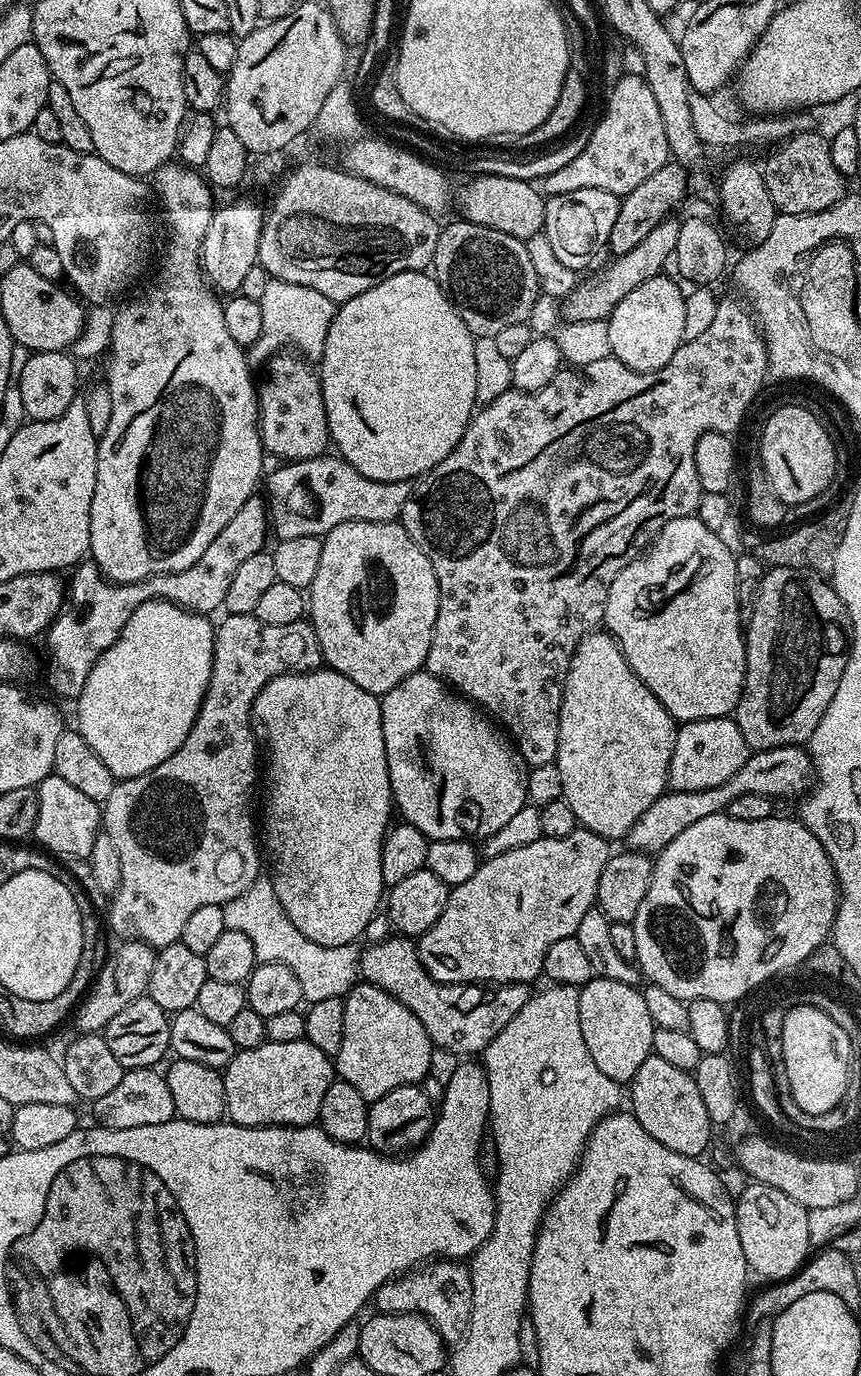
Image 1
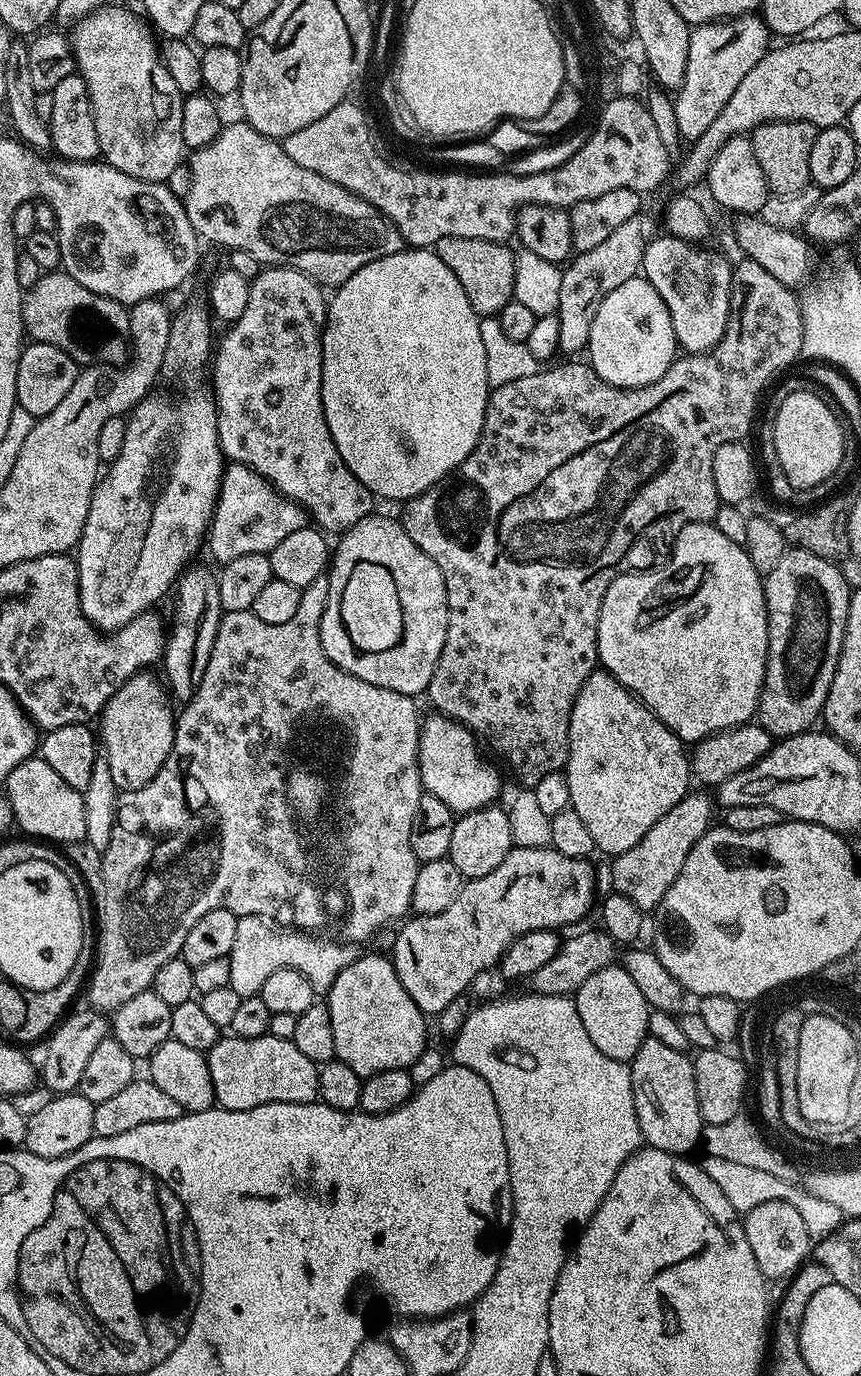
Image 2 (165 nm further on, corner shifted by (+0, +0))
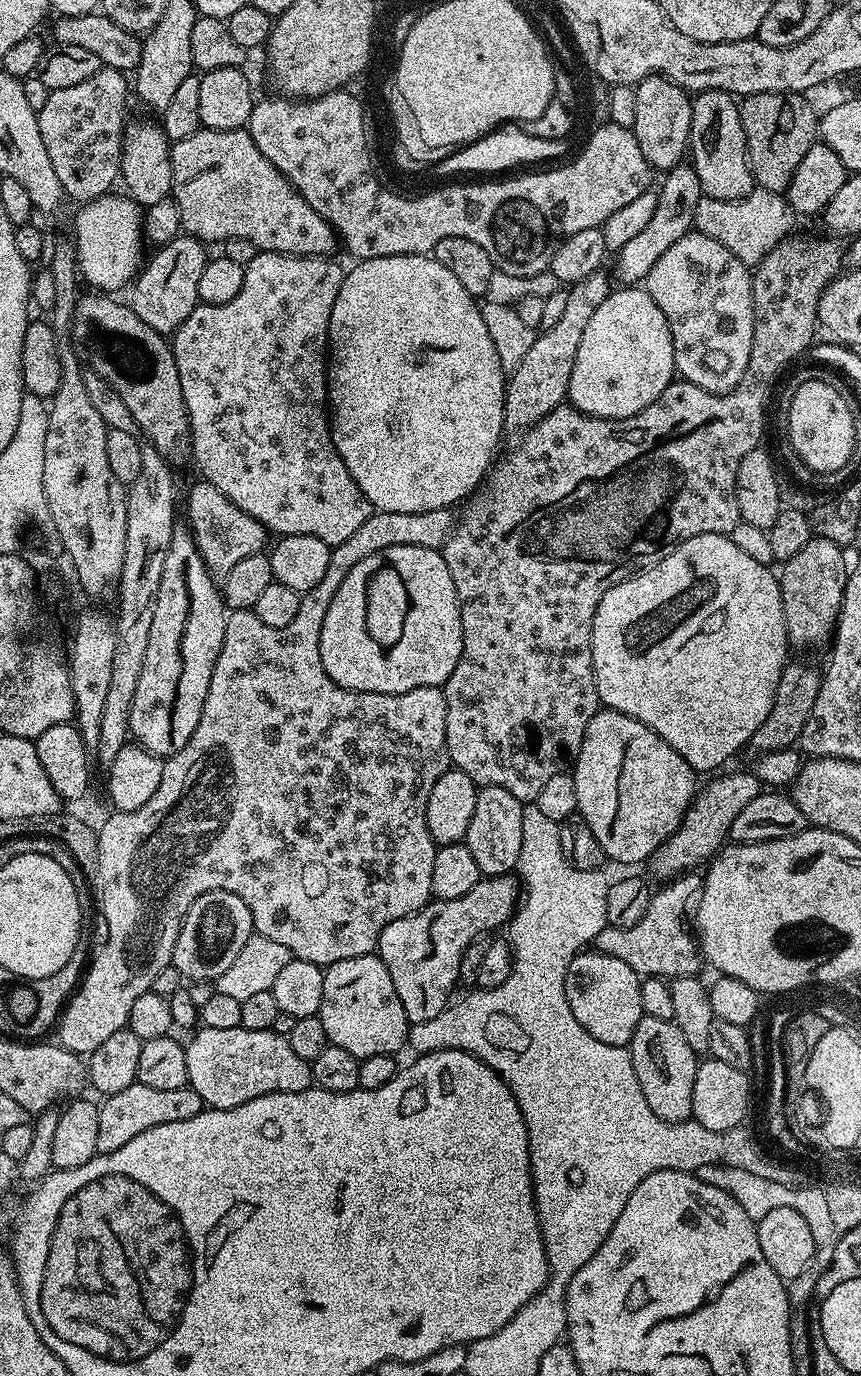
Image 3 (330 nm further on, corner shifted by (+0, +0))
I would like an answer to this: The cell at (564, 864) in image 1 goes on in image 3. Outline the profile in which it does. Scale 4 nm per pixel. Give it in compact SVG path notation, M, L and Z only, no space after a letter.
M515 875L489 876L480 879L470 894L453 900L433 899L421 912L398 918L398 922L390 922L390 926L382 930L378 955L386 970L390 970L409 1025L430 1022L430 1018L442 1014L452 987L457 987L466 946L470 946L474 938L495 933L495 928L503 929L511 921L521 896L522 888Z

